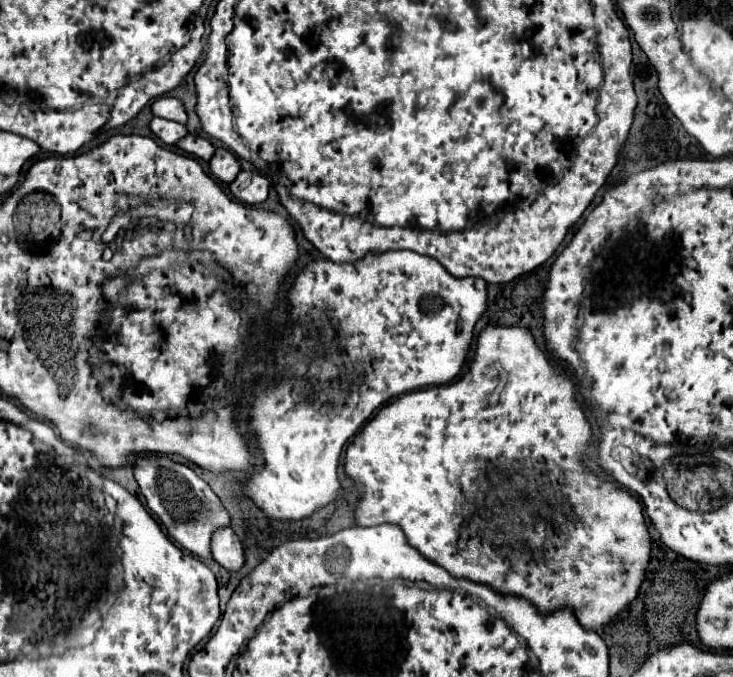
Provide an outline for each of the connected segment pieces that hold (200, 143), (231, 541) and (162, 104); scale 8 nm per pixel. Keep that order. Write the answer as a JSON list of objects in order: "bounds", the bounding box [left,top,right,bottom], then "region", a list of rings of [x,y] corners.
[{"bounds":[177,135,215,161],"region":[[[185,135],[185,139],[181,139],[181,143],[177,143],[177,147],[179,147],[181,151],[185,151],[185,153],[189,153],[189,155],[193,155],[193,157],[205,159],[205,161],[211,159],[213,153],[215,153],[213,145],[211,145],[207,139],[197,137],[197,135]]]},{"bounds":[211,527,245,571],"region":[[[221,527],[213,533],[211,555],[227,571],[239,571],[245,563],[243,547],[231,527]]]},{"bounds":[151,97,187,123],"region":[[[159,97],[155,99],[155,103],[151,105],[151,113],[155,117],[163,117],[169,121],[177,121],[177,123],[187,123],[187,113],[185,107],[179,99],[175,97]]]}]

